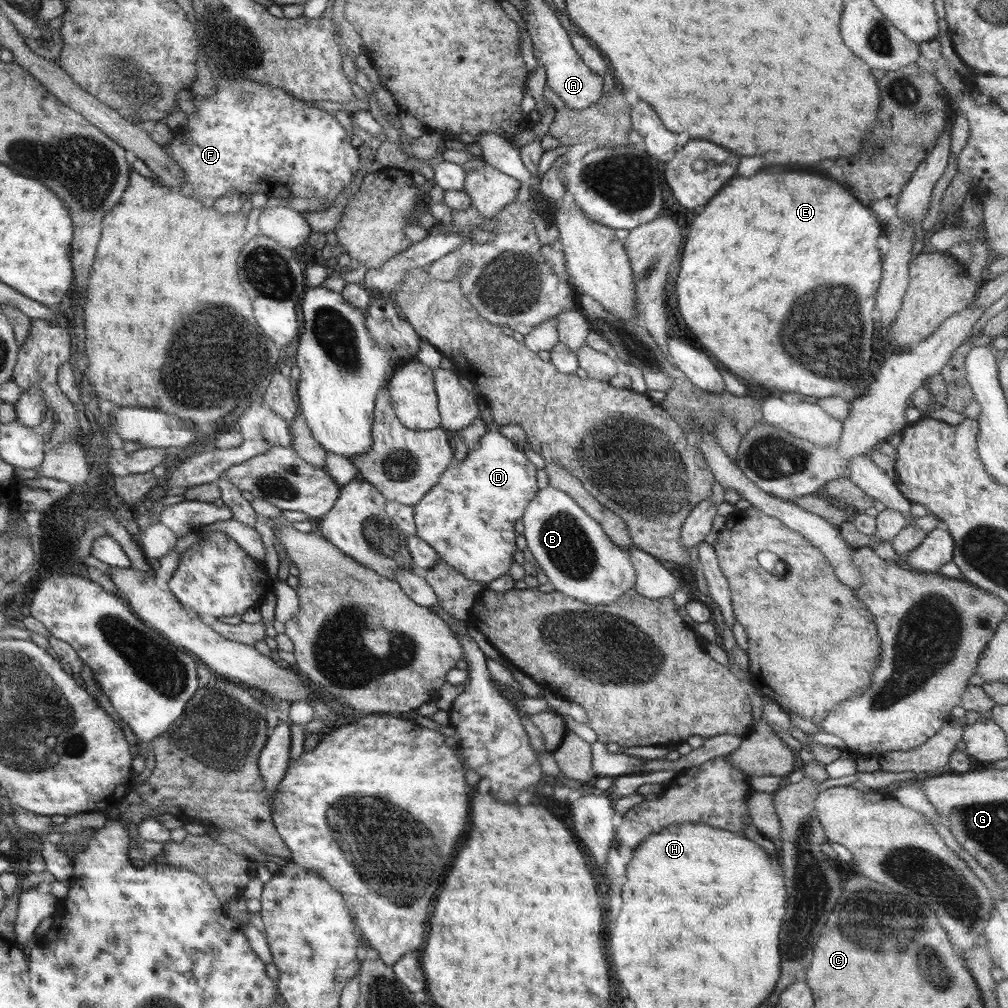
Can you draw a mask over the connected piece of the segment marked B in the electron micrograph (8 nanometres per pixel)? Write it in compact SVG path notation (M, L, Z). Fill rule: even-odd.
M548 485L540 489L522 515L524 538L536 564L557 592L585 604L610 605L636 584L636 569L629 554L614 544L596 522L569 494Z

